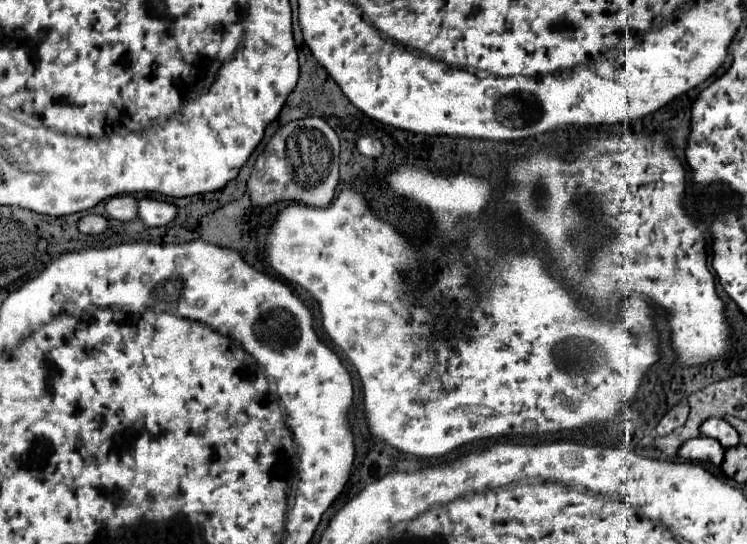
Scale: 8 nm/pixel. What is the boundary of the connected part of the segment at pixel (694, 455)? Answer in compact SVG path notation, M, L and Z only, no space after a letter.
M696 437L684 443L684 447L680 447L678 457L688 459L688 461L704 461L704 463L720 465L724 459L724 447L716 439Z

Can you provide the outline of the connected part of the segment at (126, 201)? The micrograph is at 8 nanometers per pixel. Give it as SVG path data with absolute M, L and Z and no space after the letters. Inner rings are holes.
M118 195L106 201L106 215L118 221L132 221L136 219L136 199L130 195Z

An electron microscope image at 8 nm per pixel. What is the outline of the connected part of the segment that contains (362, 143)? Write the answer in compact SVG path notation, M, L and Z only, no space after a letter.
M362 137L362 139L358 139L356 147L358 147L358 151L364 157L372 157L372 159L378 159L384 153L382 143L378 139L374 139L374 137Z

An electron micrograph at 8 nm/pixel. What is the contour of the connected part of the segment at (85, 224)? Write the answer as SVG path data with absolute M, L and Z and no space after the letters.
M88 213L88 215L84 215L84 217L78 221L78 229L80 229L82 233L98 235L98 233L102 233L102 231L108 229L108 219L102 217L102 215Z

